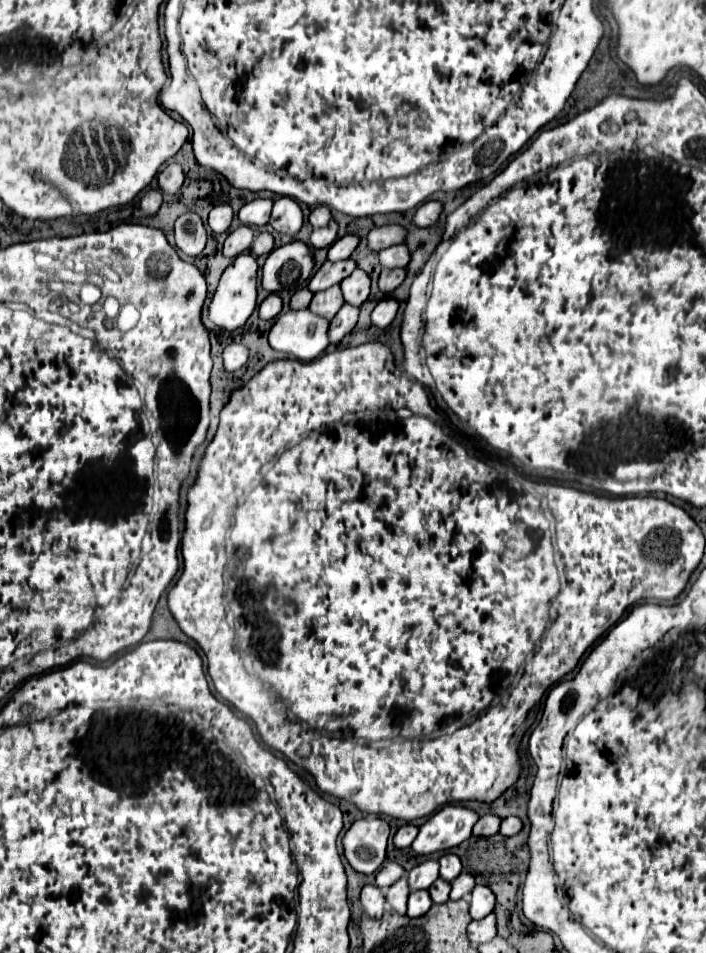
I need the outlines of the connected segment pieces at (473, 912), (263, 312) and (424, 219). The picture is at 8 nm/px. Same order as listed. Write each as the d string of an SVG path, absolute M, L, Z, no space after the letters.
M476 886L472 890L472 900L470 900L470 916L474 920L480 920L488 916L494 910L494 892L488 886Z
M270 294L262 304L260 304L260 318L262 320L272 320L280 314L282 310L282 298L278 294Z
M424 202L424 204L418 208L416 216L414 216L414 224L420 226L420 228L432 226L432 224L438 222L442 210L444 210L442 202Z

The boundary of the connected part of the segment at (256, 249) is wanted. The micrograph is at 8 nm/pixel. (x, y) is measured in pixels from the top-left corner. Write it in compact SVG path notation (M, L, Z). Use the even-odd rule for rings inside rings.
M260 232L256 238L254 238L254 244L252 244L252 252L256 256L262 256L262 254L270 254L274 250L274 236L270 232Z

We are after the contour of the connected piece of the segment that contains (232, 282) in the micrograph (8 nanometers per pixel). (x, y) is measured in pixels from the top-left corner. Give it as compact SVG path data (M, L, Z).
M240 254L234 258L234 262L224 270L222 278L220 278L220 284L216 288L216 294L212 298L212 304L210 304L210 320L220 326L222 330L236 330L240 326L244 326L244 322L248 320L248 316L254 312L256 308L256 272L258 272L258 264L256 264L256 258L252 254Z

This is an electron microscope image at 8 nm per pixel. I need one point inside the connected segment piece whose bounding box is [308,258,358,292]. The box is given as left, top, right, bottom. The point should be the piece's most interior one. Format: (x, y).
(331, 273)

